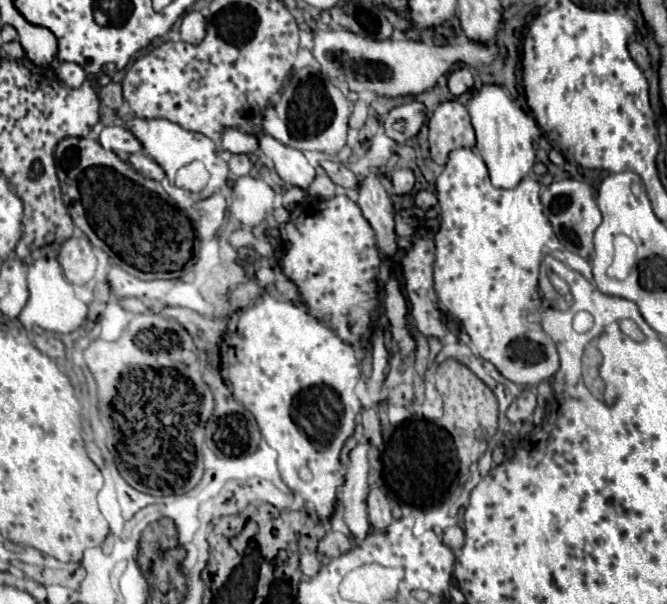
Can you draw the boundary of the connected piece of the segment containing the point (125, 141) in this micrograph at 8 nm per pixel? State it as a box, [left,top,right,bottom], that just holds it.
[100,126,142,158]

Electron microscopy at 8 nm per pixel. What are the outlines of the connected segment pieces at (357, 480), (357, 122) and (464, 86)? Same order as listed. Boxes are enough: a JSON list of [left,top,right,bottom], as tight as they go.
[[340,444,370,540],[350,100,368,128],[448,70,474,96]]

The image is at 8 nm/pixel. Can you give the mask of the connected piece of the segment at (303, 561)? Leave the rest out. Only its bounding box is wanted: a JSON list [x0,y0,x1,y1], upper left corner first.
[300,554,320,578]

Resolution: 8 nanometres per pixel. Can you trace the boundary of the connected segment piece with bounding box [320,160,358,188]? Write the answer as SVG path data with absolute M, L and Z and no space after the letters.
M324 160L320 162L320 166L326 170L326 174L340 186L344 188L358 188L358 178L340 162L334 162L334 160Z

